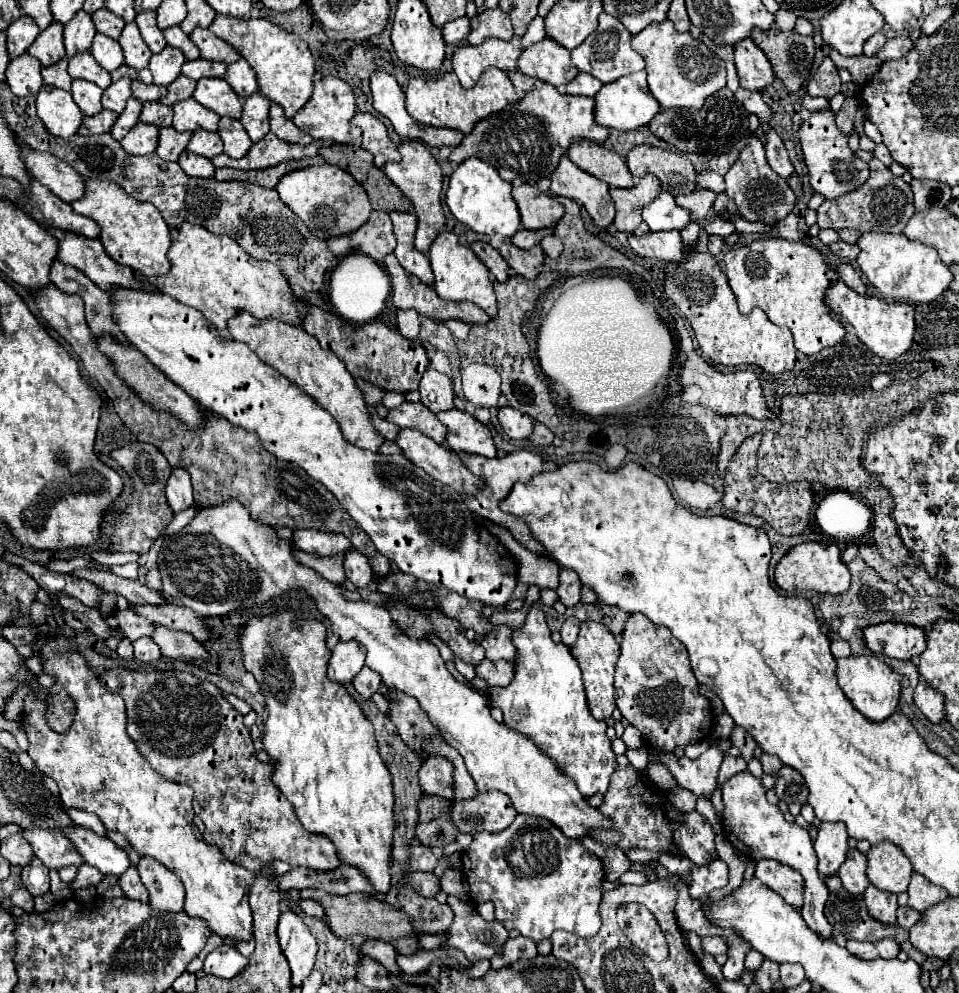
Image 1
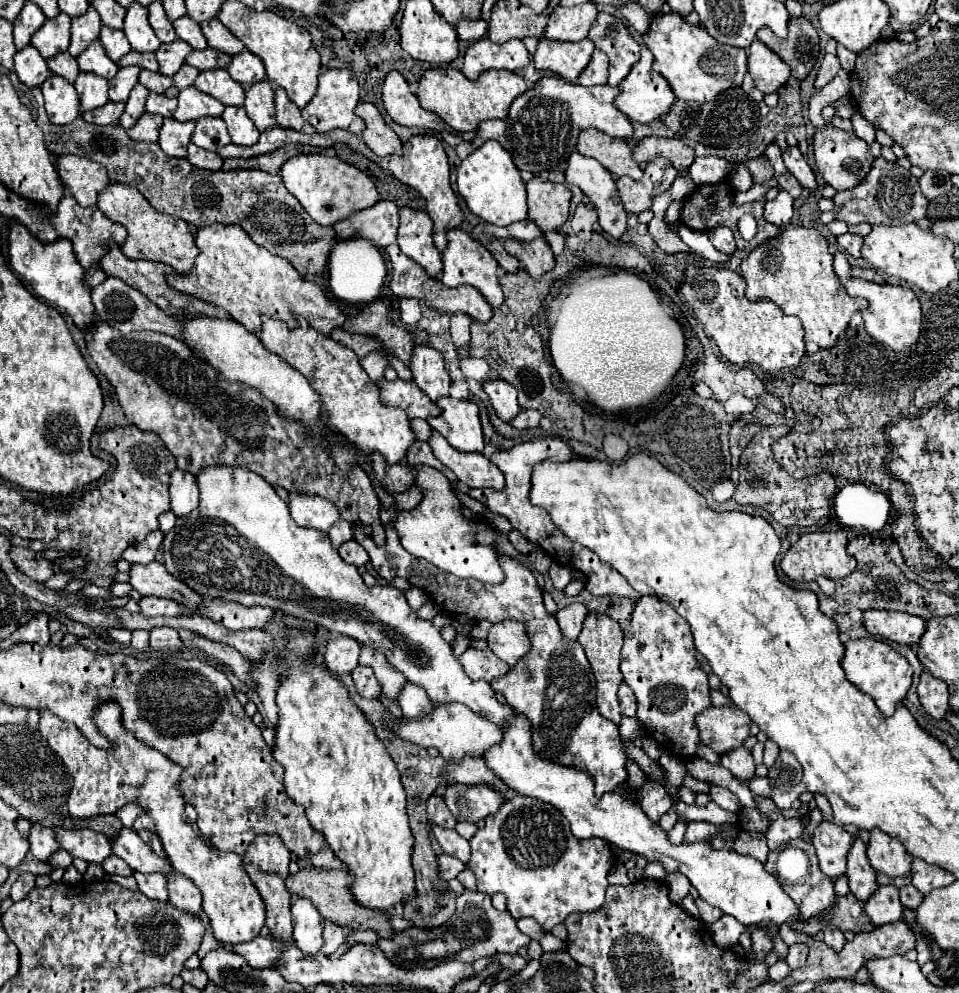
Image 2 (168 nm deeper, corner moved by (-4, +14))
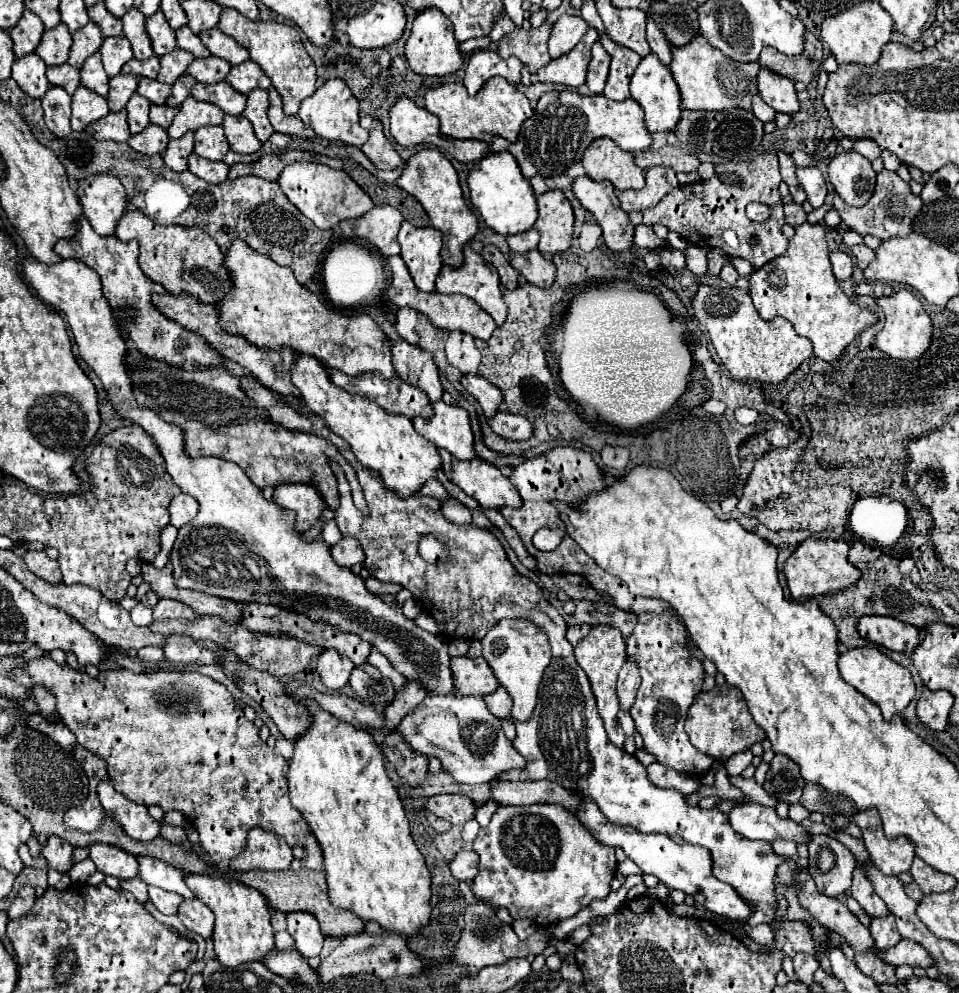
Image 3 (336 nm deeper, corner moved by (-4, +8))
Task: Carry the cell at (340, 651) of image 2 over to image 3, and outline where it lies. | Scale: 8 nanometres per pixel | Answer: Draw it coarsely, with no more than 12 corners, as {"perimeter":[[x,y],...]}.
{"perimeter":[[324,650],[316,666],[326,688],[348,684],[354,664]]}

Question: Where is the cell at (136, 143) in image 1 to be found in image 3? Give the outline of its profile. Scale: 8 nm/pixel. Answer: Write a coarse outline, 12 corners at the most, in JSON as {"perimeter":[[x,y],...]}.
{"perimeter":[[148,124],[128,144],[140,154],[162,154],[168,132]]}

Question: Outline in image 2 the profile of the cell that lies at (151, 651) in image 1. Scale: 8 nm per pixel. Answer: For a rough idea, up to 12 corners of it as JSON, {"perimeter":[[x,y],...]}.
{"perimeter":[[174,628],[150,630],[150,646],[178,650],[182,640]]}

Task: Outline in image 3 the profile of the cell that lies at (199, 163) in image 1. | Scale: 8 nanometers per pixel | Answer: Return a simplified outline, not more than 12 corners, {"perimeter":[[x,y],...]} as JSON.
{"perimeter":[[188,156],[188,170],[206,182],[226,180],[230,166]]}

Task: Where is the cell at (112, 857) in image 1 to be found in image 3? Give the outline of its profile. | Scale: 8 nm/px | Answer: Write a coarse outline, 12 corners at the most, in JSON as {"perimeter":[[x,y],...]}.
{"perimeter":[[136,856],[138,876],[146,884],[194,894],[184,872],[152,856]]}

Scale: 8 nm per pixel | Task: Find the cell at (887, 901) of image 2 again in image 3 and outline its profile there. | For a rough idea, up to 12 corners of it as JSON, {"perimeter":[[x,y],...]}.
{"perimeter":[[892,914],[870,920],[880,950],[900,942]]}

